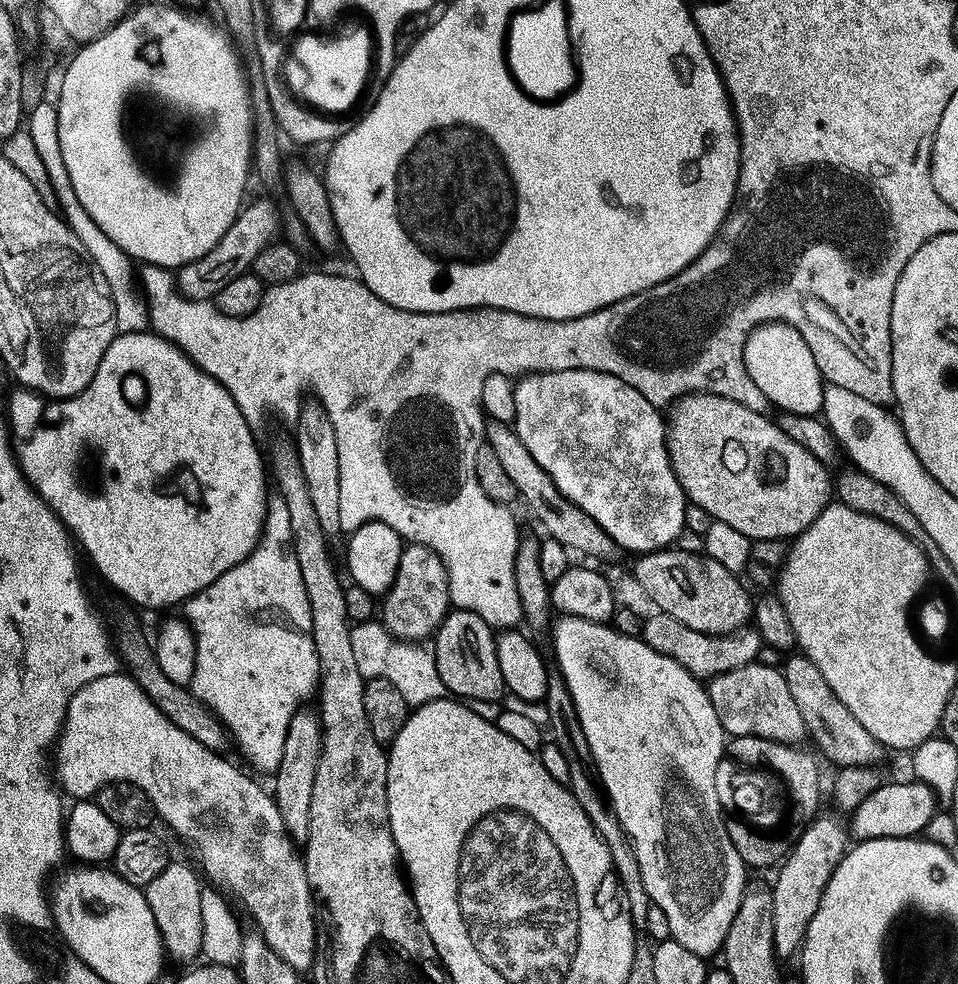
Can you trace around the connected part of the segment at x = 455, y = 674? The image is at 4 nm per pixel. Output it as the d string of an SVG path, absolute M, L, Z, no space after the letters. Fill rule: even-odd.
M465 608L449 611L434 633L434 659L439 683L449 688L451 695L472 700L496 700L505 691L502 670L498 666L494 630L478 614Z

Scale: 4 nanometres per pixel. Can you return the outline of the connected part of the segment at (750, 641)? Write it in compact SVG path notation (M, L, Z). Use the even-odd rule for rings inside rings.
M659 610L653 611L653 616L650 615L644 621L644 631L642 638L647 642L651 648L654 650L658 650L658 654L666 654L670 658L674 658L674 662L678 662L683 666L686 671L689 672L692 676L697 678L711 678L717 676L719 672L729 672L730 670L738 670L742 666L746 666L747 664L755 664L757 663L758 657L756 656L760 652L760 648L762 649L762 641L760 639L760 634L756 630L755 627L745 626L743 628L739 628L736 632L732 633L731 636L711 636L710 634L702 634L698 630L690 630L690 626L682 626L682 622L678 622L678 618L670 618L670 614L666 614L665 612L661 612Z

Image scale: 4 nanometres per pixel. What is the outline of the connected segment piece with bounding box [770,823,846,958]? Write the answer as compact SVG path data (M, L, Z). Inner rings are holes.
M815 824L811 825L812 829L809 827L803 833L805 836L797 842L796 849L790 852L792 869L776 884L776 897L772 900L772 912L770 908L771 919L773 916L776 921L771 921L770 935L776 955L780 958L797 955L802 944L804 929L808 926L808 919L814 915L816 907L820 905L820 896L828 884L828 878L846 851L846 844L840 841L838 833L832 832L827 836L823 826ZM827 840L829 840L828 849L824 849L824 843Z

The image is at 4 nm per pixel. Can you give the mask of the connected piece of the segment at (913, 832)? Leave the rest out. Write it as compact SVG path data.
M916 778L900 780L897 784L884 784L873 787L868 797L851 813L852 832L857 841L877 840L878 838L919 837L920 832L932 820L936 812L938 797L931 786Z

